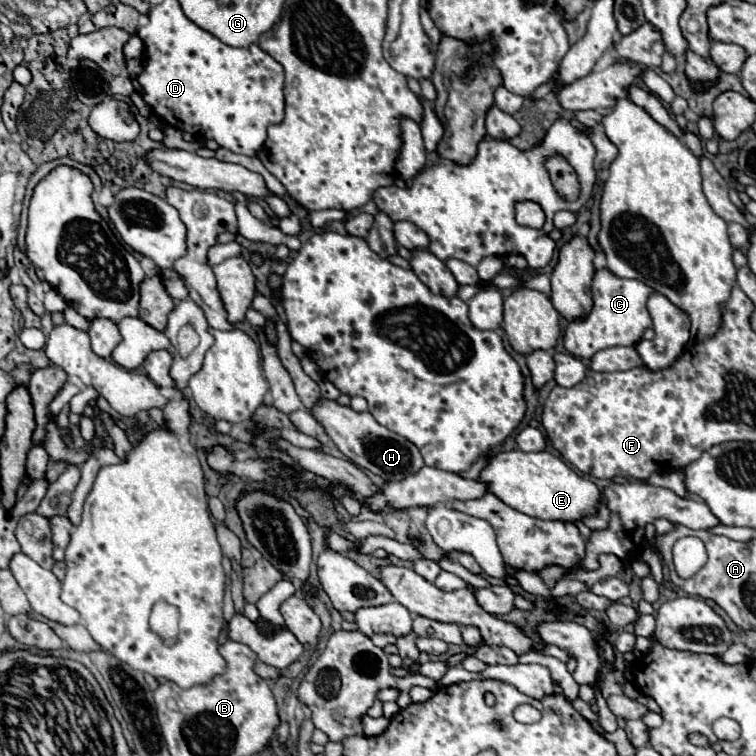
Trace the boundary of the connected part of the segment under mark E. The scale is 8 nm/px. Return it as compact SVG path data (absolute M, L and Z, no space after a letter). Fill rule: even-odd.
M503 451L497 457L491 457L491 463L481 471L479 479L489 483L489 491L513 509L547 521L577 523L583 517L595 517L601 503L599 487L593 481L577 475L565 461L549 451Z

